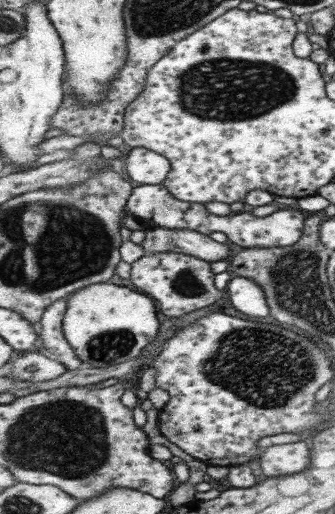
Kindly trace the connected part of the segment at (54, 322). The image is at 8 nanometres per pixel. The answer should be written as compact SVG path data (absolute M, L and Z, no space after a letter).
M70 296L55 301L45 312L41 322L41 340L42 345L47 347L47 356L57 356L67 368L77 370L84 366L85 362L69 344L64 332L64 317L69 307Z

